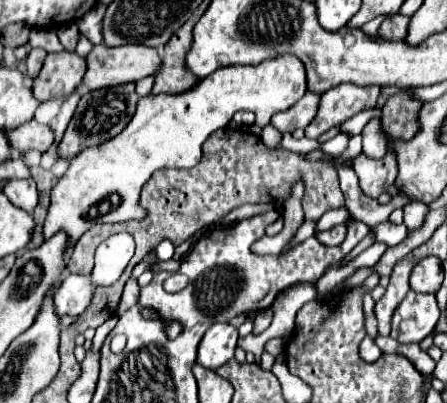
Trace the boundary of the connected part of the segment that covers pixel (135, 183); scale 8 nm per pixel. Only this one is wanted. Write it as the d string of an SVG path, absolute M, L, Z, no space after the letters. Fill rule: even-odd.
M281 55L255 67L221 67L181 95L141 97L133 119L115 139L99 147L89 147L71 159L67 173L51 189L51 205L43 223L45 239L63 231L69 239L65 251L69 251L91 225L145 217L147 213L139 205L139 193L157 169L195 167L201 159L201 145L211 133L227 127L231 117L241 109L255 113L253 133L259 137L271 117L295 105L305 91L307 81L303 63L295 55ZM105 199L111 199L111 211L101 211L99 205Z

